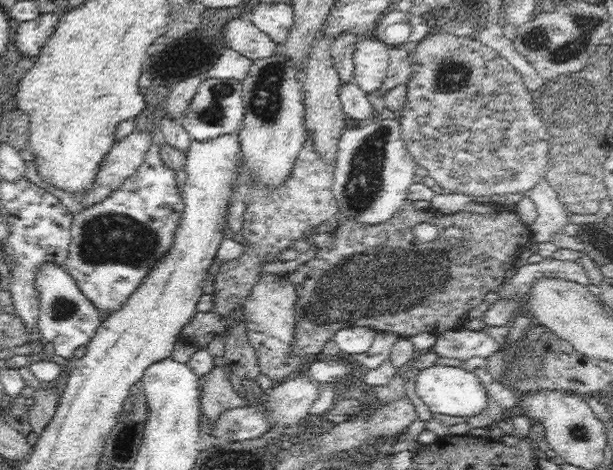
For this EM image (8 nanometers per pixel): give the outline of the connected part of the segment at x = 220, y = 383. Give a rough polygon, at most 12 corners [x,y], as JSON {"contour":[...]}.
{"contour":[[227,369],[200,379],[201,413],[213,424],[246,398],[234,391]]}

